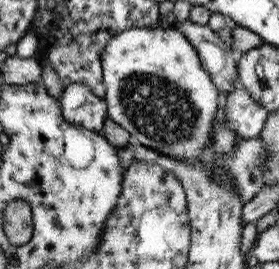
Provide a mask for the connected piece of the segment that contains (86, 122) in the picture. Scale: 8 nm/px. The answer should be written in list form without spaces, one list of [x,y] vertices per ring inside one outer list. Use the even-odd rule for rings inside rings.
[[[69,84],[58,98],[61,117],[93,132],[102,129],[106,119],[105,99],[93,95],[83,84]]]

